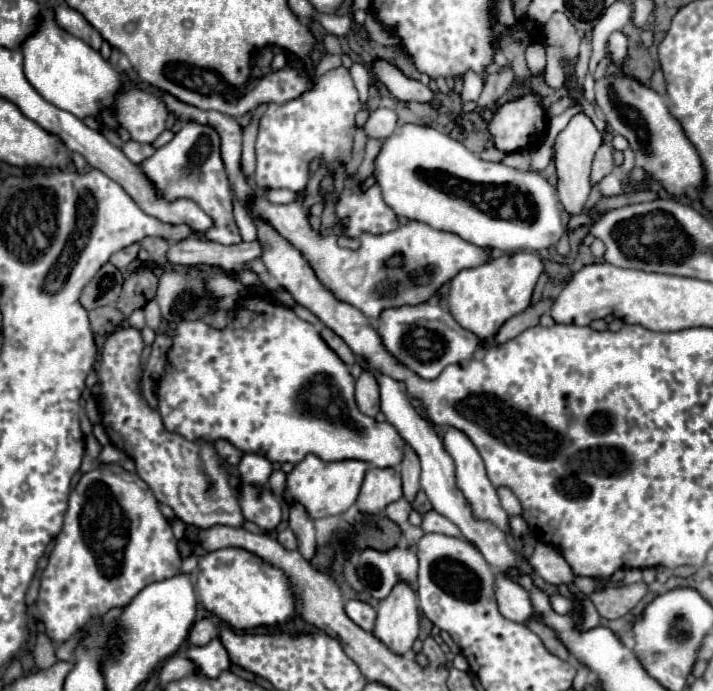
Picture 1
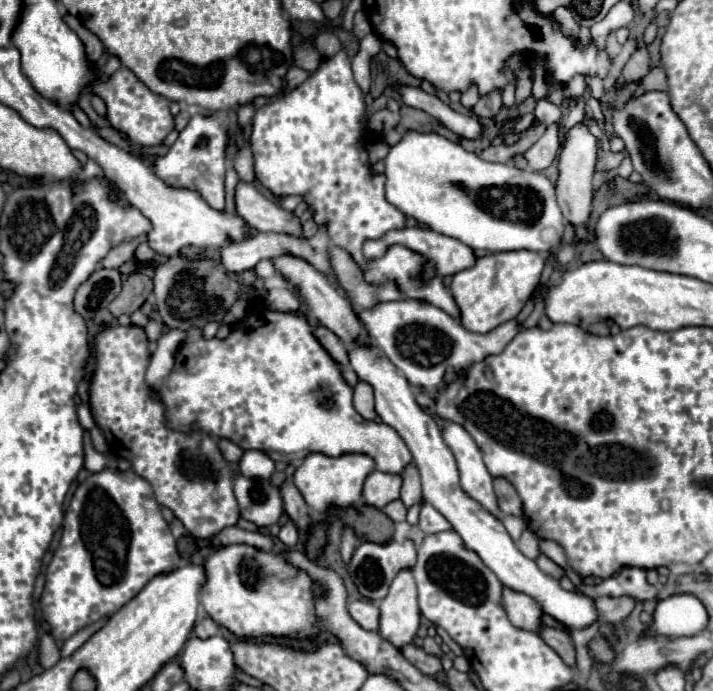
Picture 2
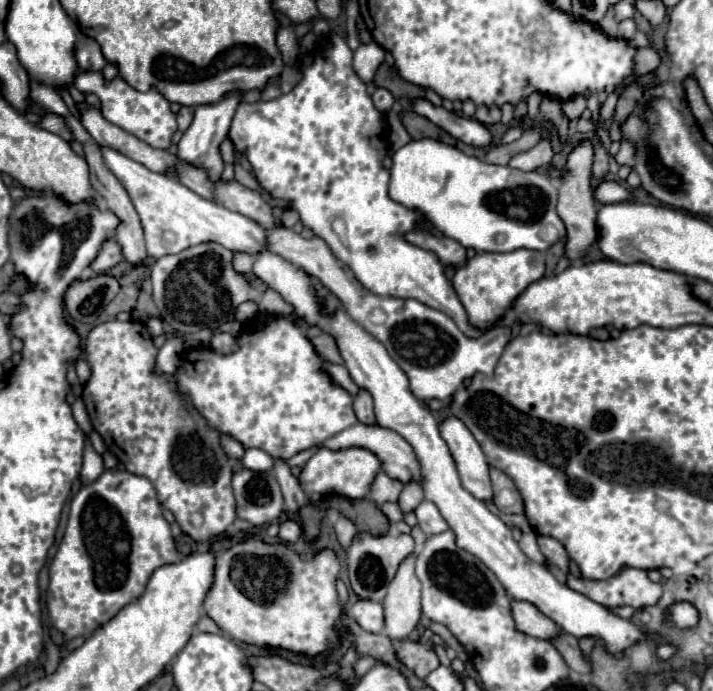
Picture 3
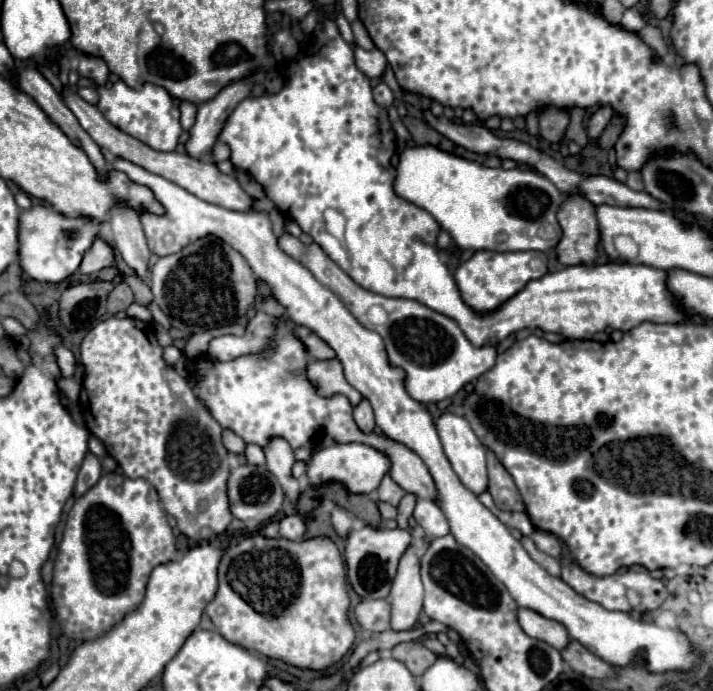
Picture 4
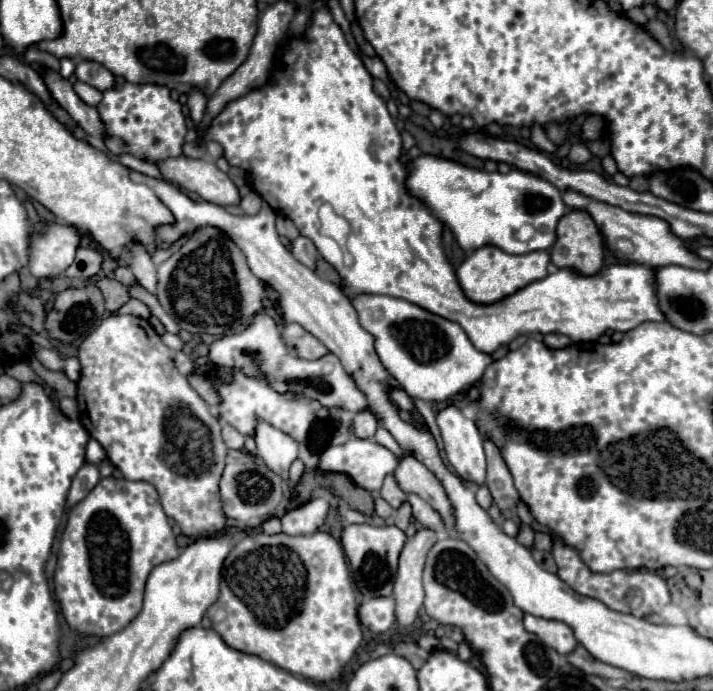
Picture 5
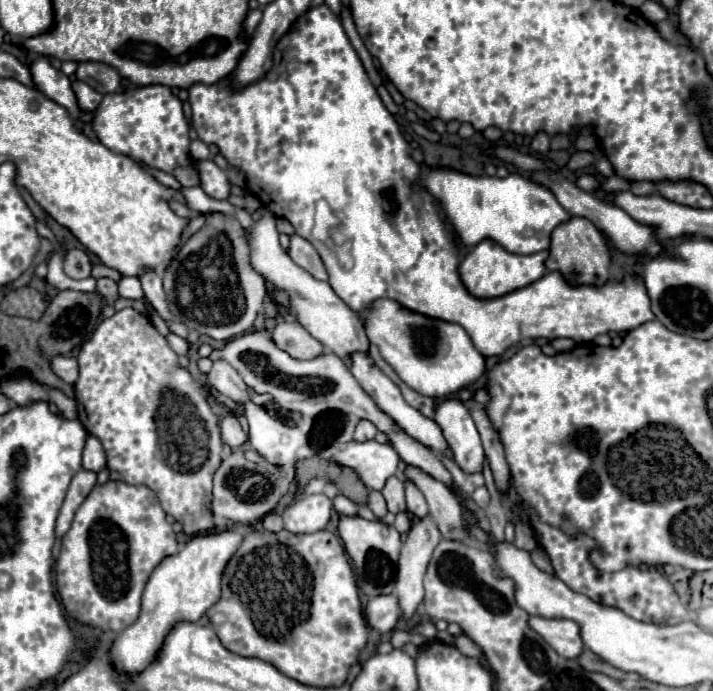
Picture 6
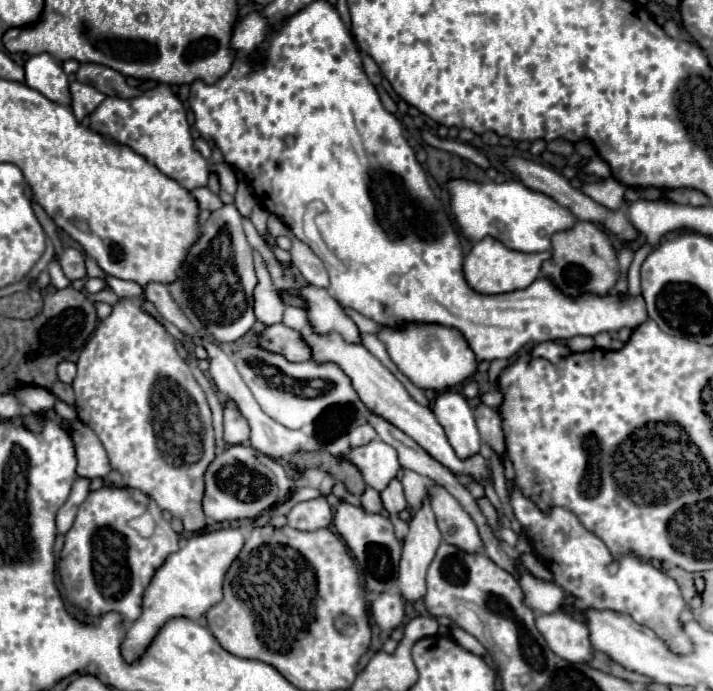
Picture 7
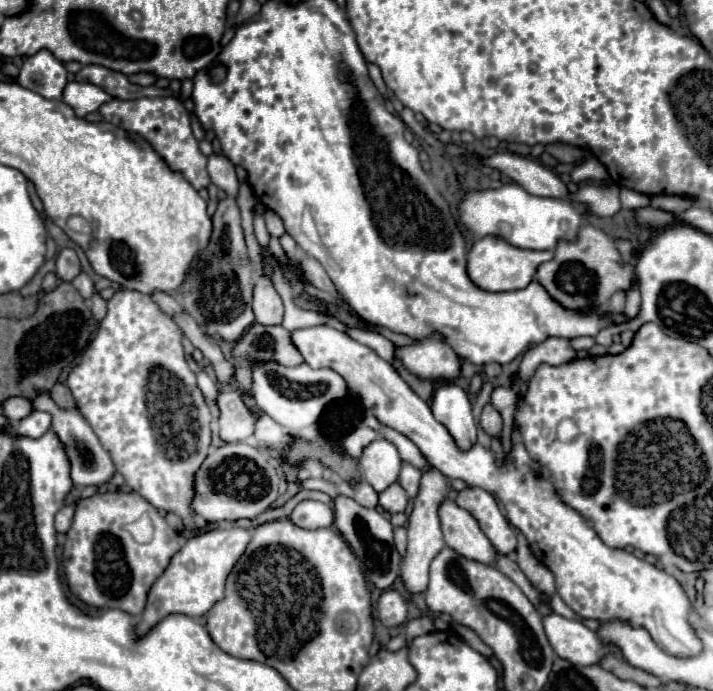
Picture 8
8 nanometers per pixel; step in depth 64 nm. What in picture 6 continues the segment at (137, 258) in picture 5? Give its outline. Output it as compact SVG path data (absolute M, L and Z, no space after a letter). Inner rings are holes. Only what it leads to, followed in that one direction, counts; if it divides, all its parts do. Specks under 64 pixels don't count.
M152 272L152 276L144 276L142 282L142 290L144 290L144 296L146 300L154 306L154 310L166 320L166 322L172 322L174 320L174 314L170 312L170 306L168 306L168 300L166 300L166 292L162 288L162 278L156 276L156 272Z

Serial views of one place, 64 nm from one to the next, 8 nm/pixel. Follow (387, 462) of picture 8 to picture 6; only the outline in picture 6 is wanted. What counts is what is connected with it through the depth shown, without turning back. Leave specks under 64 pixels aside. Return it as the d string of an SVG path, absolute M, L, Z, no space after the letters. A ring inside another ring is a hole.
M368 440L364 444L350 442L332 460L336 464L354 468L370 490L382 490L386 480L396 474L400 464L396 450L390 444L380 444L376 440Z

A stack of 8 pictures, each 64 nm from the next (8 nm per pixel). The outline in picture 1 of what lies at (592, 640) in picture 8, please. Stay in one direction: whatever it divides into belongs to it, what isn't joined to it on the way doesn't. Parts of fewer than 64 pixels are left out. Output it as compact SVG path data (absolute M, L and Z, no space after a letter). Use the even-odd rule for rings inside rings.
M496 576L496 600L502 616L512 622L528 624L536 614L528 592L518 584L512 584L512 580L504 580L504 576Z

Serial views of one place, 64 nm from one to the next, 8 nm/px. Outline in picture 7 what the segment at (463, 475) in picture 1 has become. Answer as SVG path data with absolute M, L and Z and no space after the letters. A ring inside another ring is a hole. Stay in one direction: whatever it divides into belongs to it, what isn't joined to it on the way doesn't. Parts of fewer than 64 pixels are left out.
M456 390L438 392L432 412L460 458L468 458L480 450L480 434L464 394Z

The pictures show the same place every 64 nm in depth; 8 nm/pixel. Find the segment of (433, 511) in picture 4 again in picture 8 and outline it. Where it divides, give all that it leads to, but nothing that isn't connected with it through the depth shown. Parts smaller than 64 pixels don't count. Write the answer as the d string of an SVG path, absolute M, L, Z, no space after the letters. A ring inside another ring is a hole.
M402 462L402 472L400 472L400 478L398 478L398 484L406 490L406 494L410 498L416 496L418 492L418 482L420 482L420 470L414 468L412 464L408 462Z

